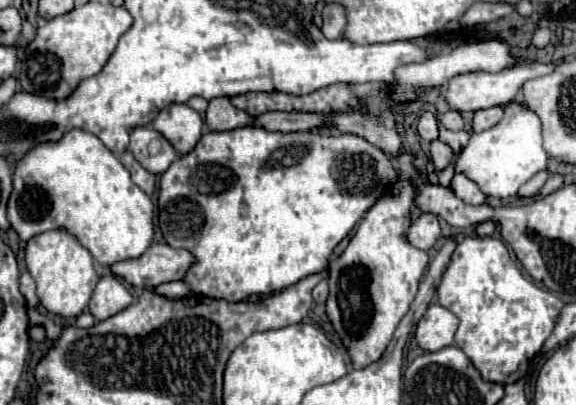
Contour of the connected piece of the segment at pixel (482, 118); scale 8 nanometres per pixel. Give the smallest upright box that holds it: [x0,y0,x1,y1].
[472,107,504,133]

